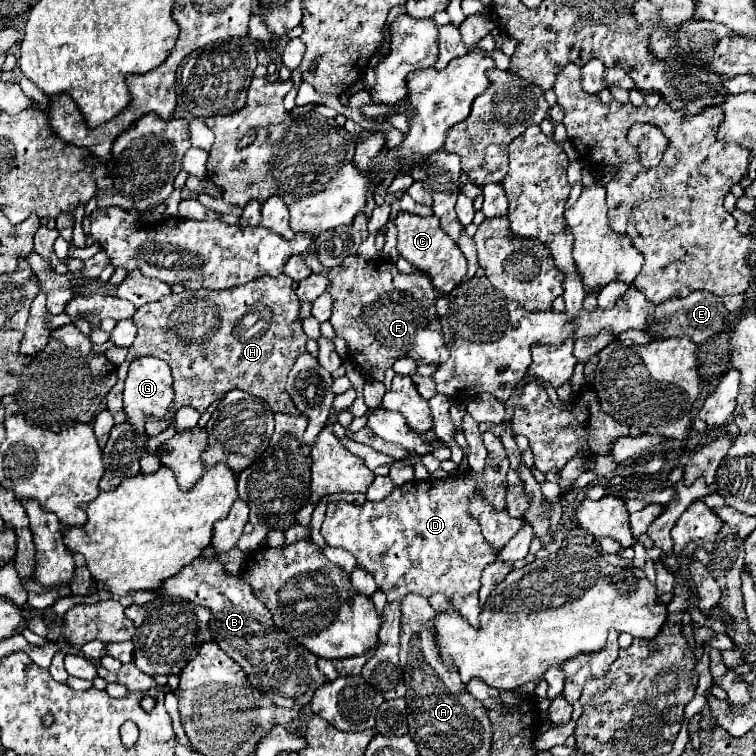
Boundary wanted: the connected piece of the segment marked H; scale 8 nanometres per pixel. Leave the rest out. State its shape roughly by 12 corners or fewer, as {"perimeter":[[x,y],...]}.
{"perimeter":[[289,278],[185,290],[141,306],[131,360],[171,366],[175,402],[205,412],[235,388],[297,412],[287,374],[305,352]]}

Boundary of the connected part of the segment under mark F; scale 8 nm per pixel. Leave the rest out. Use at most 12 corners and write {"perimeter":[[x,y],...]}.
{"perimeter":[[347,256],[325,268],[335,334],[369,380],[439,362],[427,274]]}

